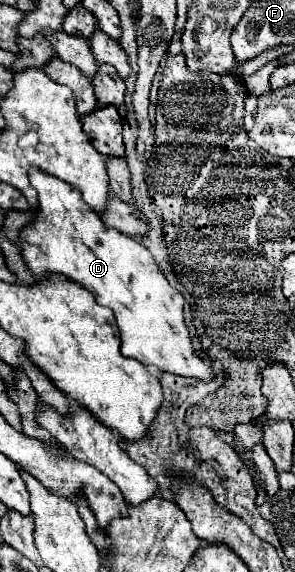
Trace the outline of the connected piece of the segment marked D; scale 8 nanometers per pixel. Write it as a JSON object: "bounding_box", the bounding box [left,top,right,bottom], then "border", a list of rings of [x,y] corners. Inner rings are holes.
{"bounding_box":[20,168,214,382],"border":[[[30,168],[30,182],[38,192],[40,208],[34,220],[20,234],[22,256],[36,278],[62,274],[84,286],[98,304],[114,310],[120,336],[122,356],[134,358],[144,366],[156,366],[200,382],[214,380],[210,362],[202,360],[192,346],[188,326],[184,322],[184,298],[172,288],[154,262],[146,246],[134,238],[104,226],[102,218],[86,206],[82,194],[70,184],[48,176],[38,168]]]}

